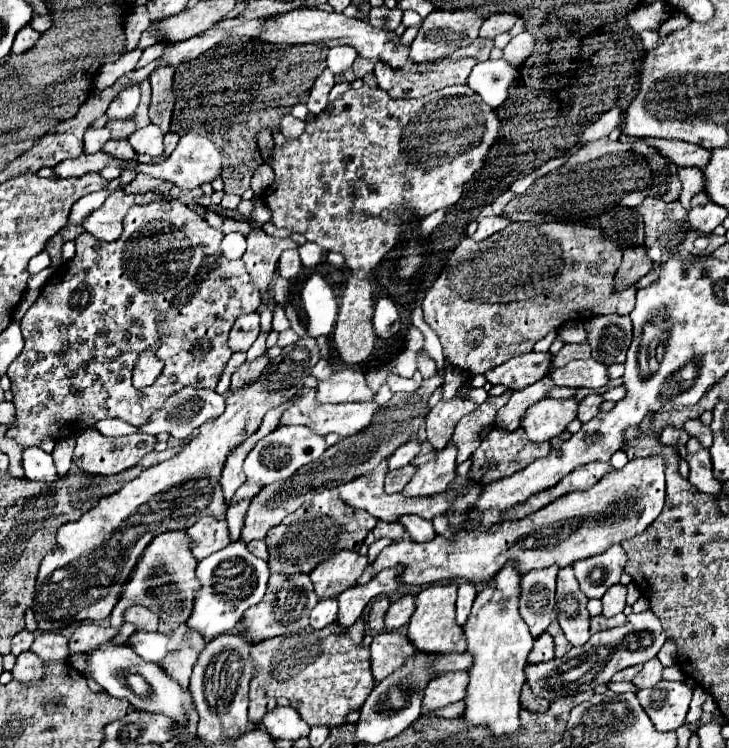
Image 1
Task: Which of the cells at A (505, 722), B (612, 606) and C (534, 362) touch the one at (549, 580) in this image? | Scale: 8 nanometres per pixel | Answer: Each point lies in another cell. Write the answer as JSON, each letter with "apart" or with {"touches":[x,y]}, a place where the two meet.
{"A":{"touches":[519,610]},"B":"apart","C":"apart"}

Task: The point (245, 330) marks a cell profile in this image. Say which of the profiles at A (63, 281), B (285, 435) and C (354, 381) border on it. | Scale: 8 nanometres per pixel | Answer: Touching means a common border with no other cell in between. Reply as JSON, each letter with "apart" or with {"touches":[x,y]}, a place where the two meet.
{"A":{"touches":[231,328]},"B":"apart","C":"apart"}

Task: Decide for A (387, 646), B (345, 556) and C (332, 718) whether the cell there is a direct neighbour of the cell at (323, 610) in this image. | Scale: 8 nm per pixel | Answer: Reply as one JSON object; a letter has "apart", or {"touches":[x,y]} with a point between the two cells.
{"A":"apart","B":{"touches":[327,598]},"C":{"touches":[322,627]}}

